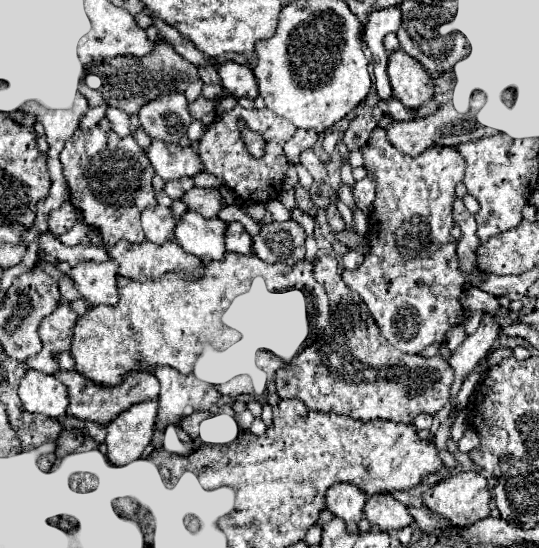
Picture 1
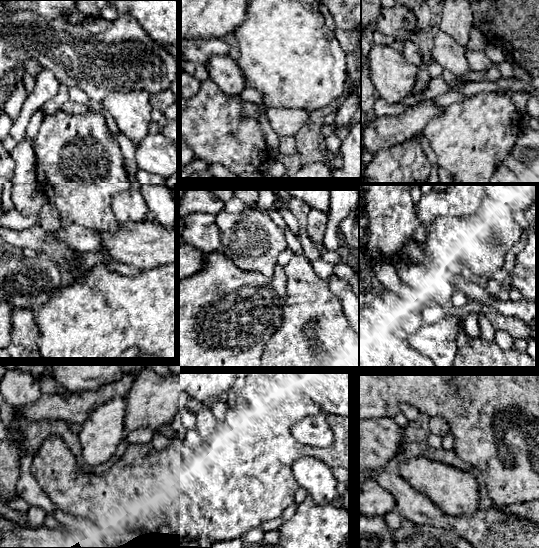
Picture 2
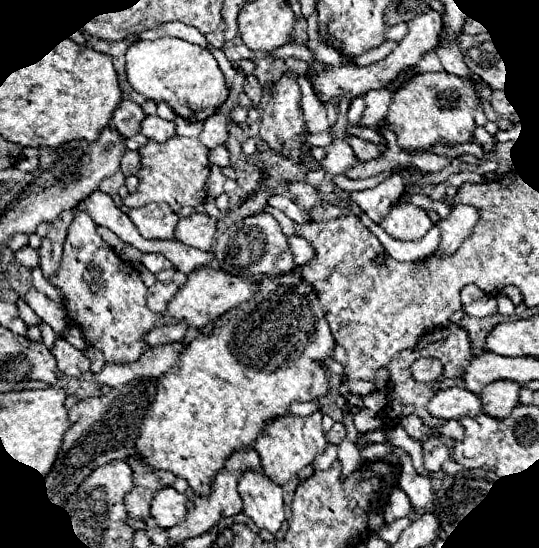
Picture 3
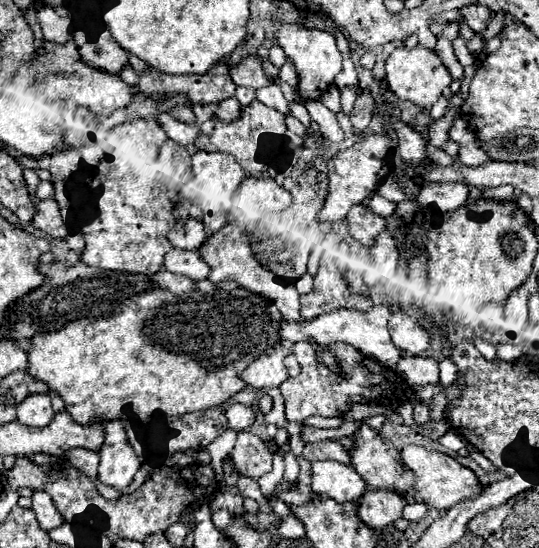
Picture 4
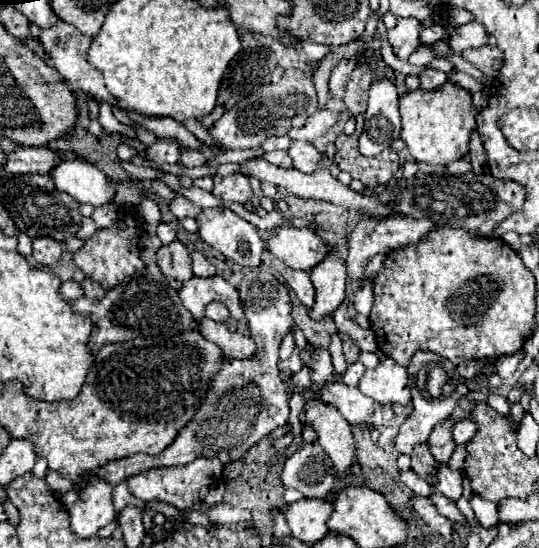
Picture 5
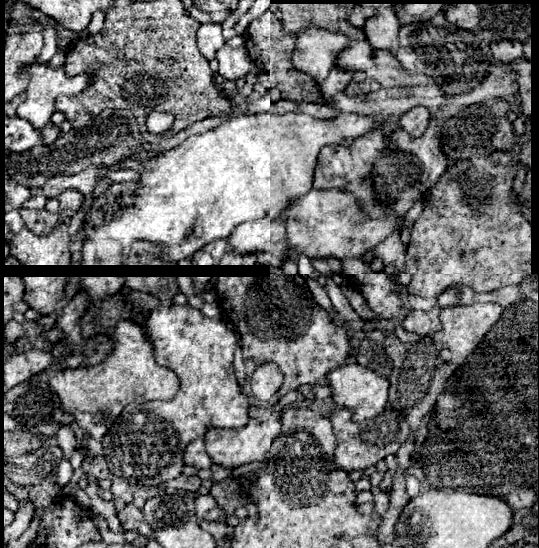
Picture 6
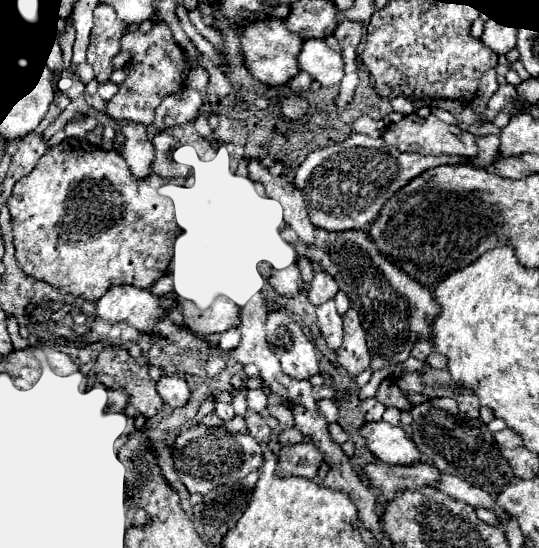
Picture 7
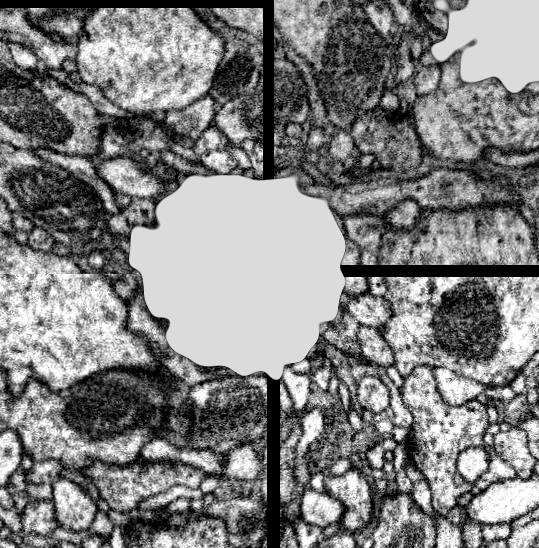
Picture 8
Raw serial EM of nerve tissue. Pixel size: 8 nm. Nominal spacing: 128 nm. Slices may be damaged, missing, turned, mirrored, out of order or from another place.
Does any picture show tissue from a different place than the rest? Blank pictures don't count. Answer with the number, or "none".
6

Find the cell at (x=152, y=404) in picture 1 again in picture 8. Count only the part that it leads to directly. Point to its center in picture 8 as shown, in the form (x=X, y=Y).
(x=75, y=509)

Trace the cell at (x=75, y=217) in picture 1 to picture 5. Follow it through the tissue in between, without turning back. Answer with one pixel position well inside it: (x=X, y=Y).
(x=48, y=252)

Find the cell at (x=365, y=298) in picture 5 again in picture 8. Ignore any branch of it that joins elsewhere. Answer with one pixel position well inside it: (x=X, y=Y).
(x=365, y=231)

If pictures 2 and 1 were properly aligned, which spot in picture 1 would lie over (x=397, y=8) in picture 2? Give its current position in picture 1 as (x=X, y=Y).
(x=423, y=16)

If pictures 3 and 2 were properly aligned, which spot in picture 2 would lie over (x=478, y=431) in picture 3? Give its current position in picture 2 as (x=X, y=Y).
(x=308, y=515)

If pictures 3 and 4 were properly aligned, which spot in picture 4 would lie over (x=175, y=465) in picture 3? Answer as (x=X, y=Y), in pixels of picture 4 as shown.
(x=68, y=375)

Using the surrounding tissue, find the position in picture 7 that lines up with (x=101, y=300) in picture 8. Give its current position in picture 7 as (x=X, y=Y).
(x=433, y=328)

